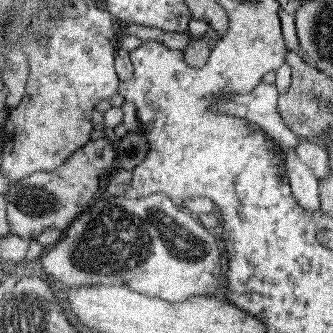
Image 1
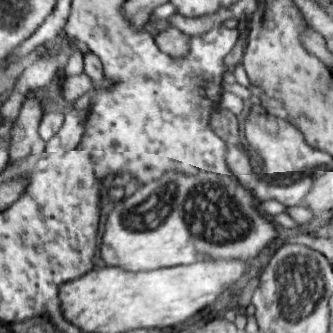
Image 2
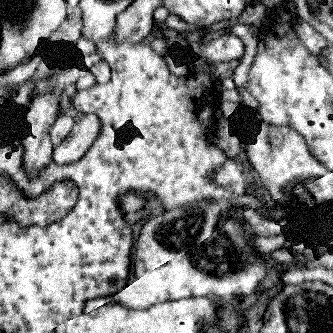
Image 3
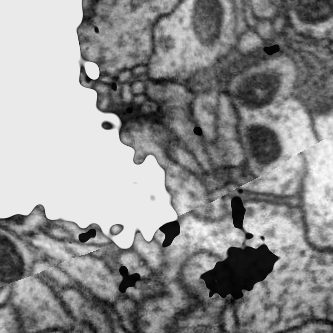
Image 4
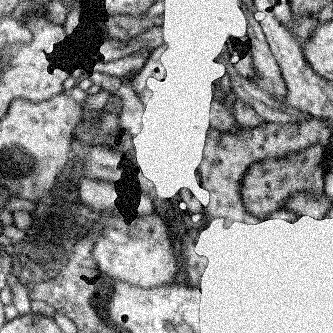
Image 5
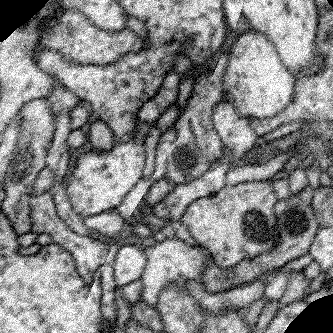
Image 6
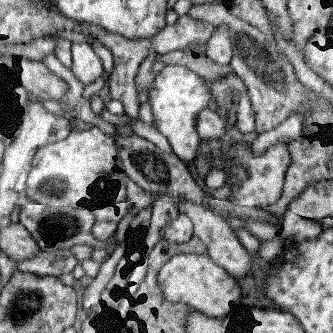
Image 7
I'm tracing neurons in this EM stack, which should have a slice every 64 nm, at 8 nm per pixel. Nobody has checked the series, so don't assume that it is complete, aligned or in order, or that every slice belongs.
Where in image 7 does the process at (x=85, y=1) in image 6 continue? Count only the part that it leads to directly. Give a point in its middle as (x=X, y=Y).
(x=322, y=200)

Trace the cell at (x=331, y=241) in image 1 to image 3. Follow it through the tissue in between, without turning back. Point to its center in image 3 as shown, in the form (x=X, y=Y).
(x=50, y=206)

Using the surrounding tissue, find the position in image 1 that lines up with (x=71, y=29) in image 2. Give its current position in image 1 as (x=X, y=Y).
(x=283, y=55)

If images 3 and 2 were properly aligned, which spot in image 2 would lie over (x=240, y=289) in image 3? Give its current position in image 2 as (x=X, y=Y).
(x=235, y=253)

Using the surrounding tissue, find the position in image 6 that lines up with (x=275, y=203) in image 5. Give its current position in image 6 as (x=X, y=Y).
(x=118, y=28)

